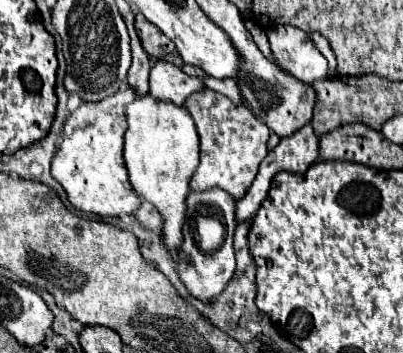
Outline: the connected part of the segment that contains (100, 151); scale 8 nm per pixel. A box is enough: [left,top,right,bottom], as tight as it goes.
[52,88,140,216]

